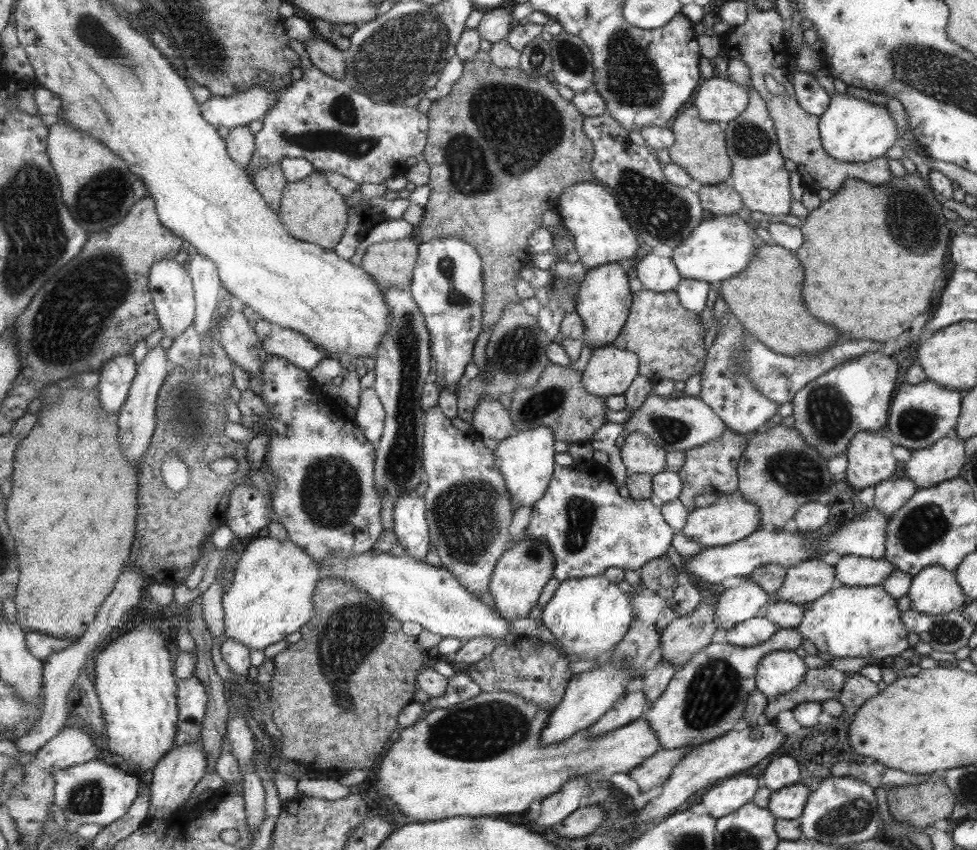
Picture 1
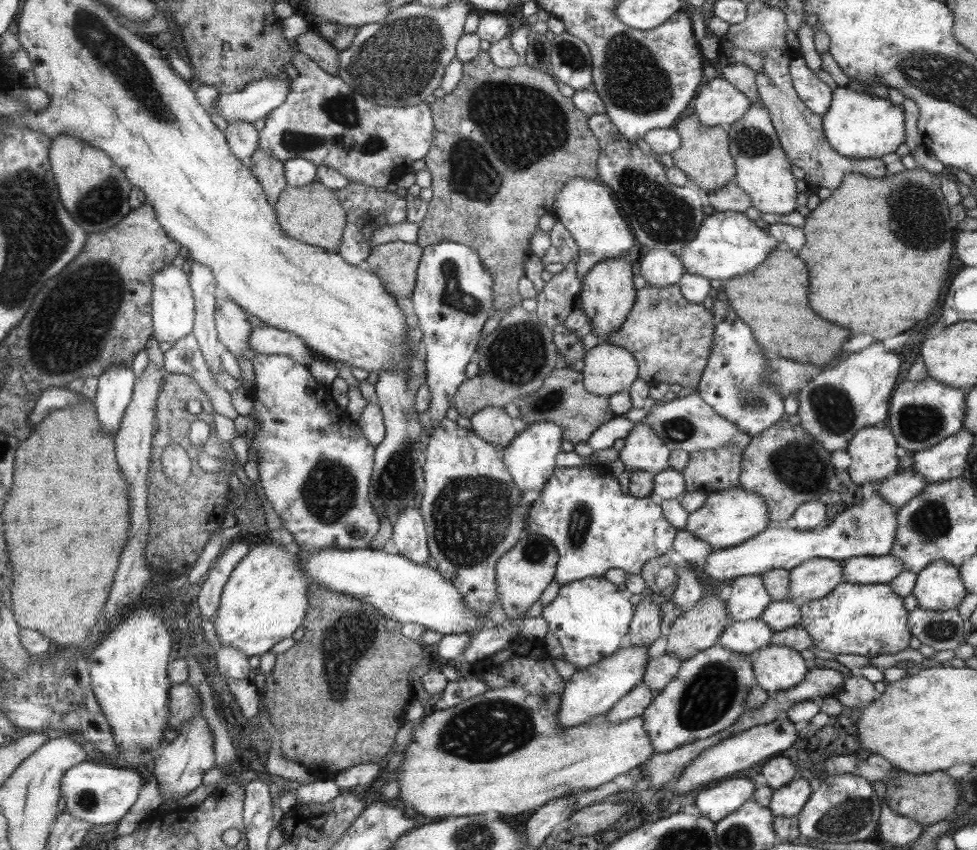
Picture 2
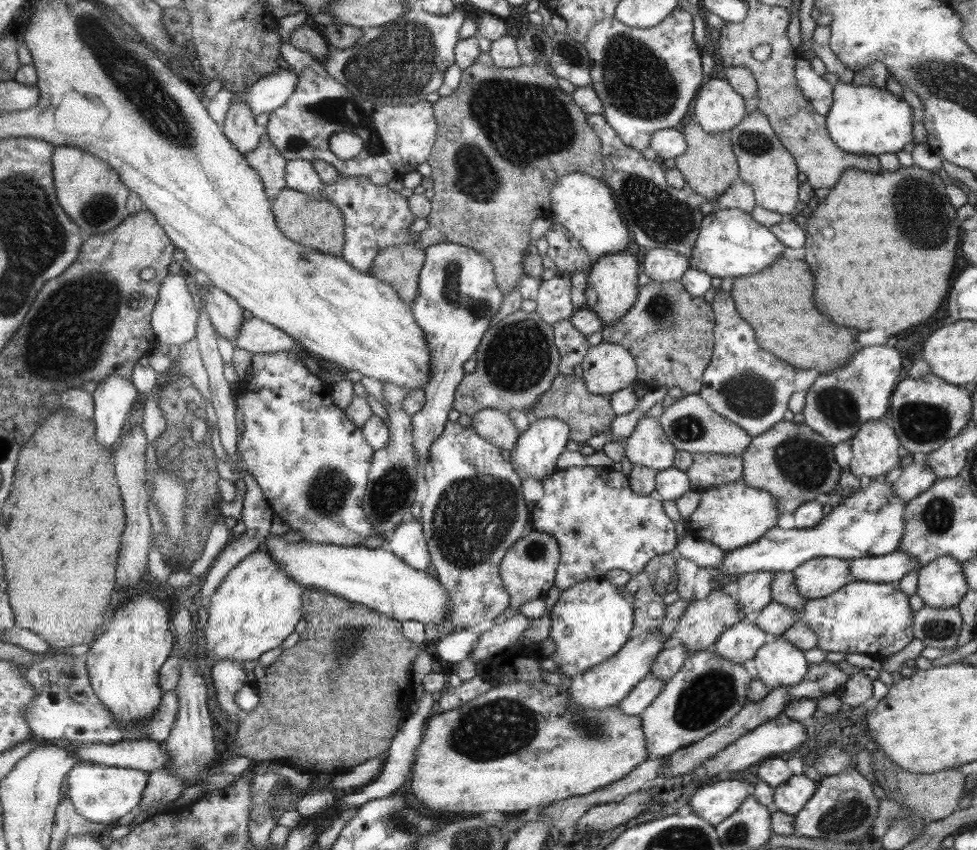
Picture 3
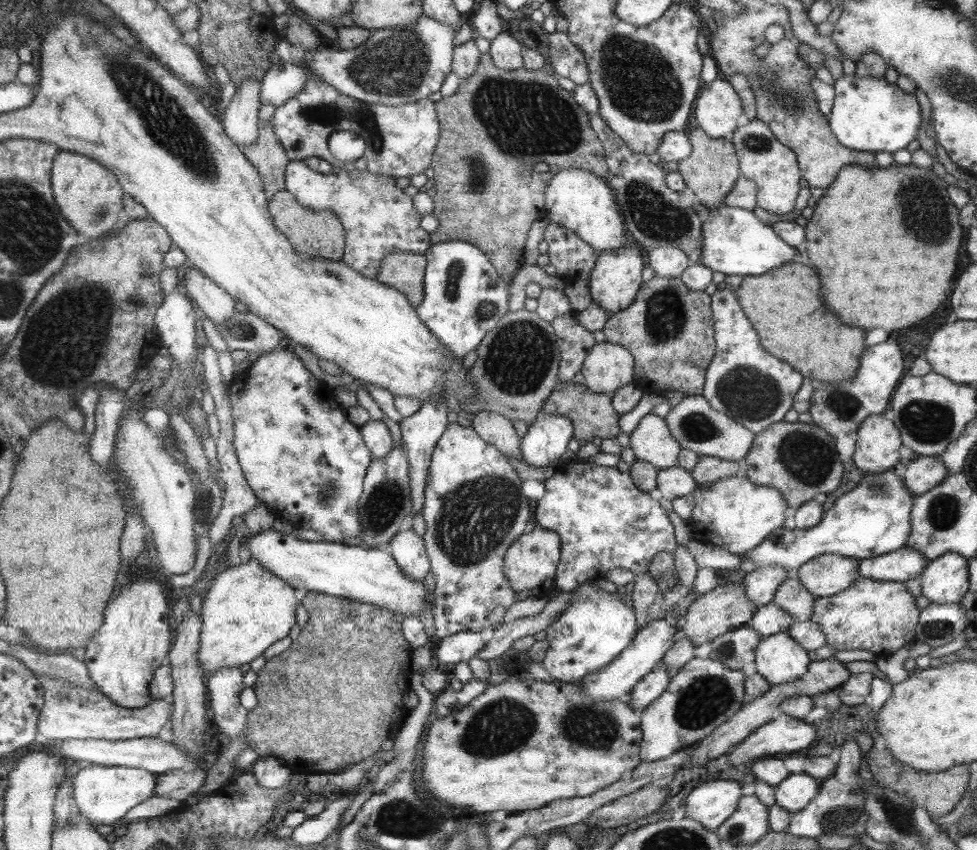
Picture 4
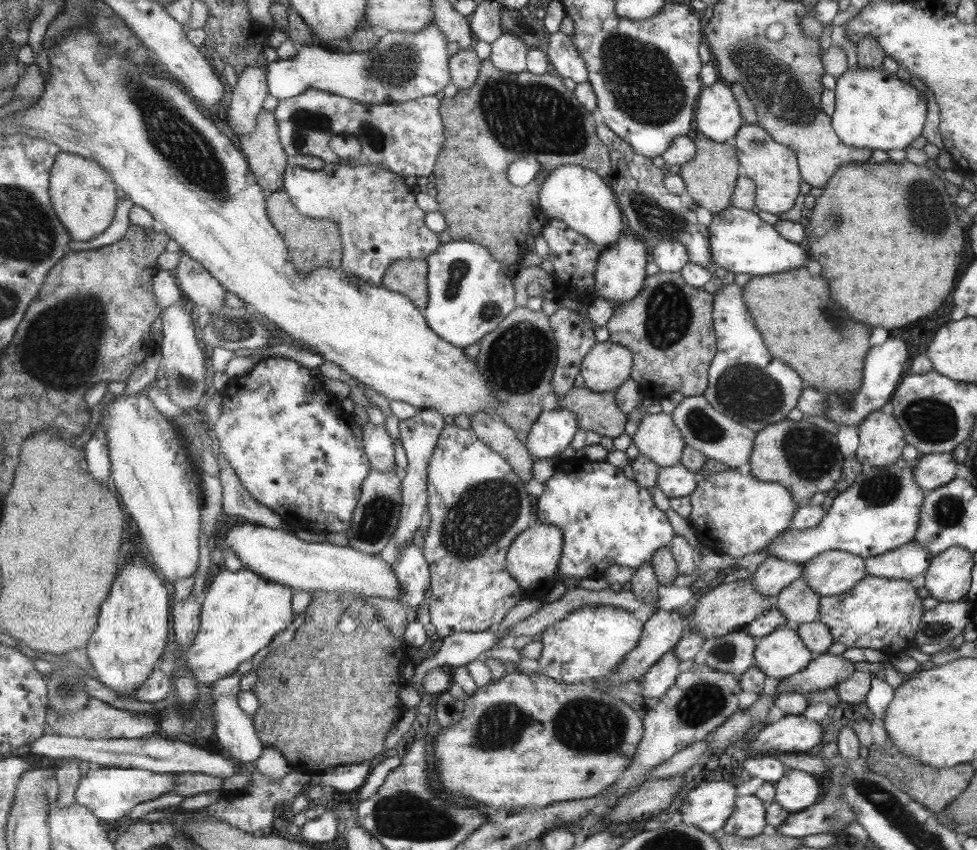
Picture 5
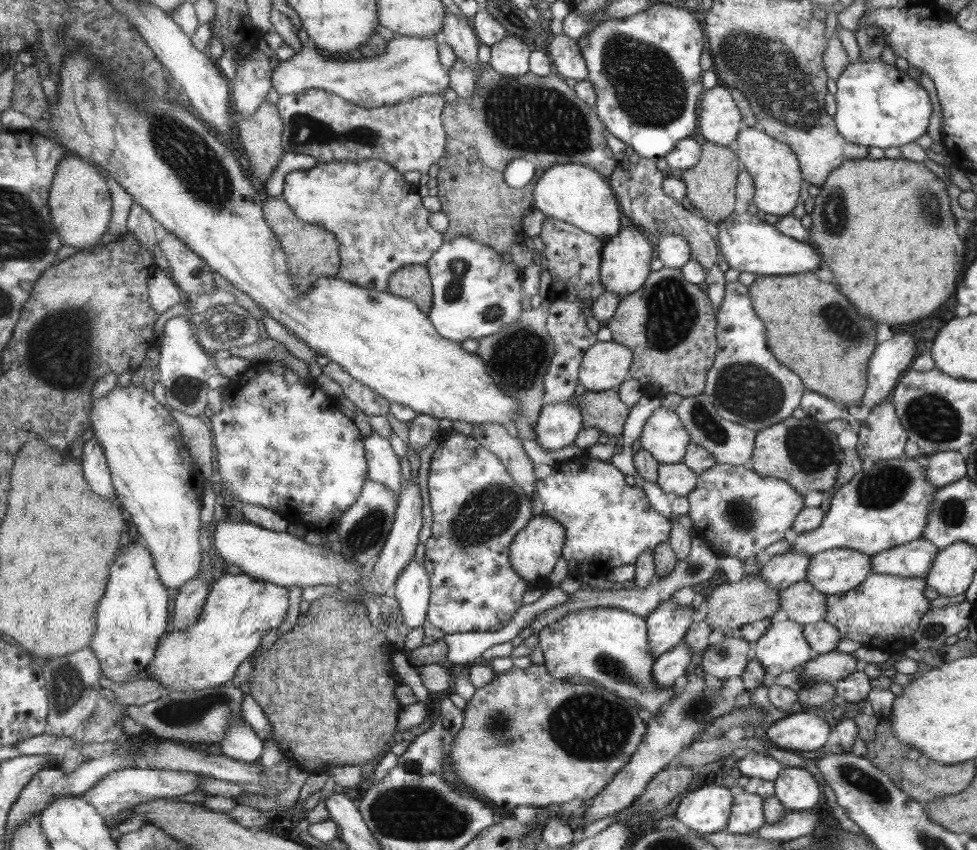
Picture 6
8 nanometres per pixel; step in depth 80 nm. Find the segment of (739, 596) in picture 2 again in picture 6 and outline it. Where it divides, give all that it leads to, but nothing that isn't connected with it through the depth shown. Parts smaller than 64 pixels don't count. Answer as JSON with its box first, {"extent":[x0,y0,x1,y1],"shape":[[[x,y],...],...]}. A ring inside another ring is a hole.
{"extent":[759,552,809,590],"shape":[[[787,552],[774,555],[762,561],[759,575],[768,586],[783,590],[796,582],[803,581],[807,576],[809,556]]]}

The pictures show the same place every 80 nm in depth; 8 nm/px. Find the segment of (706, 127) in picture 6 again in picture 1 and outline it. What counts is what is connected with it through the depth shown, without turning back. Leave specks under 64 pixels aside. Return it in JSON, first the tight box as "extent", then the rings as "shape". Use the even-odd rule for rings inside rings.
{"extent":[691,76,748,125],"shape":[[[713,76],[698,86],[691,104],[696,106],[699,117],[724,125],[739,117],[748,104],[748,93],[741,85]]]}

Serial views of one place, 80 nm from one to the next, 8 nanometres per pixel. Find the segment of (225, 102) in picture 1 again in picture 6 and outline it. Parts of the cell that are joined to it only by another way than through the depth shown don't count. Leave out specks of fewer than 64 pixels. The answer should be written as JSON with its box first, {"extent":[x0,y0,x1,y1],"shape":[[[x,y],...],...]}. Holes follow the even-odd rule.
{"extent":[270,28,448,108],"shape":[[[302,28],[296,30],[297,39],[301,49],[289,59],[280,60],[277,66],[272,66],[270,83],[278,96],[286,94],[300,94],[308,89],[319,89],[335,94],[337,97],[352,102],[361,108],[377,108],[383,105],[395,105],[398,102],[412,100],[424,94],[439,94],[448,87],[448,72],[441,67],[440,46],[438,37],[410,37],[396,35],[384,42],[387,44],[383,54],[359,60],[346,60],[344,58],[331,58],[322,54],[313,45],[307,33]]]}

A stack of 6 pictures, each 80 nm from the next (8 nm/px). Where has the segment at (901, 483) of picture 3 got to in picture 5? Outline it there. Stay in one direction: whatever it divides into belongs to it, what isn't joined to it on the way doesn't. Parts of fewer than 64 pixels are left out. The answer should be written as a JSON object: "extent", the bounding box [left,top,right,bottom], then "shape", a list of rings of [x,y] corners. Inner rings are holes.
{"extent":[913,453,957,492],"shape":[[[950,453],[919,455],[913,466],[913,482],[928,492],[947,484],[955,477],[956,469],[957,461]]]}

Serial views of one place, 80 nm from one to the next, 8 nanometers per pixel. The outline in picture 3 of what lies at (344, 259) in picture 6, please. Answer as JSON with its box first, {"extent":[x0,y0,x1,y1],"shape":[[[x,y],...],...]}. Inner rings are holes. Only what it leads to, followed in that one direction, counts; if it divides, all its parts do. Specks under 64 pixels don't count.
{"extent":[284,159,419,273],"shape":[[[303,159],[287,160],[284,168],[287,187],[301,192],[313,200],[327,200],[337,206],[345,217],[345,246],[340,254],[345,262],[358,271],[370,273],[369,268],[378,250],[396,244],[408,244],[419,248],[418,233],[414,237],[407,234],[407,226],[414,218],[407,206],[407,198],[383,186],[375,186],[364,176],[342,176],[338,174],[334,184],[324,184],[312,163]]]}

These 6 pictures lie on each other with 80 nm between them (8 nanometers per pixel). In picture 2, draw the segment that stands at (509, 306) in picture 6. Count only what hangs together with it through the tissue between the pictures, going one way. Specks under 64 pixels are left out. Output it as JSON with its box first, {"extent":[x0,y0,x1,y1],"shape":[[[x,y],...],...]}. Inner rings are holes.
{"extent":[412,241,492,438],"shape":[[[441,241],[424,246],[416,266],[416,286],[412,290],[412,311],[423,334],[429,409],[420,413],[425,438],[445,418],[453,395],[466,379],[465,365],[478,347],[478,336],[492,310],[492,279],[479,255],[464,243]]]}

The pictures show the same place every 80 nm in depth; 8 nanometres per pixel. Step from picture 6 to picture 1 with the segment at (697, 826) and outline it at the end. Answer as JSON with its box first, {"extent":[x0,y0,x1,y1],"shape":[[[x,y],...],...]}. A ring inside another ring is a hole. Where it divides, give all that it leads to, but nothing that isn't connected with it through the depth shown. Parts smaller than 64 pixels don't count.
{"extent":[701,775,757,819],"shape":[[[734,775],[717,783],[701,797],[701,804],[707,814],[714,819],[735,812],[741,806],[748,804],[757,792],[757,780],[751,776]]]}

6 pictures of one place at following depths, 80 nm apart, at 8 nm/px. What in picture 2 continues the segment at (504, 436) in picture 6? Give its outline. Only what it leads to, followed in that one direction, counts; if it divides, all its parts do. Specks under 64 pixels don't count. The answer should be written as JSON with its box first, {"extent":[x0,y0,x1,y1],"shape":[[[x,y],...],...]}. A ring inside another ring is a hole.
{"extent":[469,406,515,447],"shape":[[[487,406],[477,410],[469,419],[471,429],[485,442],[506,447],[515,438],[511,418],[502,408]]]}

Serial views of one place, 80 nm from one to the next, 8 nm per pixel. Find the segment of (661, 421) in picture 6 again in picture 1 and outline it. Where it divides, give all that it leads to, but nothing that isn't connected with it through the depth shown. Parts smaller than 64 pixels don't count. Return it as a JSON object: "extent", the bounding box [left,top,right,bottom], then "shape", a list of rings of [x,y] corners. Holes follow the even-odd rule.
{"extent":[619,432,667,476],"shape":[[[637,432],[625,436],[619,448],[620,458],[628,475],[649,474],[651,476],[667,470],[667,452]]]}

